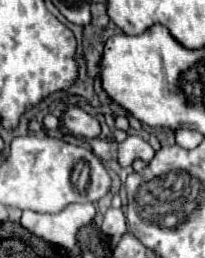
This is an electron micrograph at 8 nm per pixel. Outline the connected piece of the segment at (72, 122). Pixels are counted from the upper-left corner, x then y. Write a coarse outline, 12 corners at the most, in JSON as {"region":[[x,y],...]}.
{"region":[[71,106],[63,124],[75,138],[99,136],[97,118]]}

